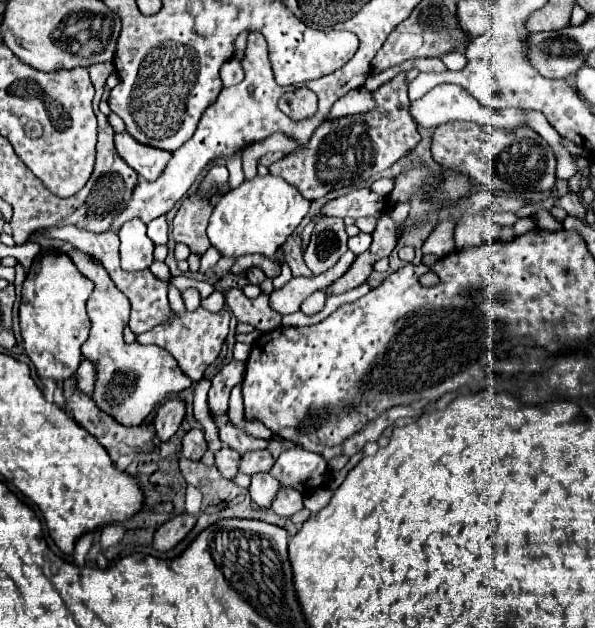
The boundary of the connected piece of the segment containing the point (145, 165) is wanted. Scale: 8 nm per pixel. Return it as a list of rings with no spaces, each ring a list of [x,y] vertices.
[[[129,132],[115,136],[115,148],[119,156],[145,180],[157,180],[171,160],[173,152],[161,152],[161,148],[149,148],[147,144],[137,144]]]

